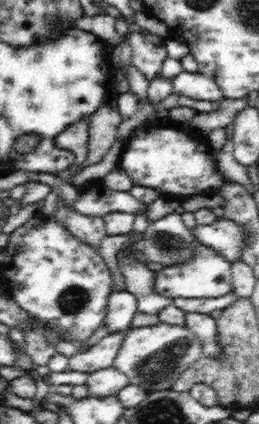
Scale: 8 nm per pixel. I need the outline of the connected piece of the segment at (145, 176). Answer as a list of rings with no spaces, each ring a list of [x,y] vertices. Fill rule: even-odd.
[[[146,123],[146,125],[140,125],[136,128],[129,138],[124,141],[124,149],[118,161],[118,166],[125,170],[134,185],[151,187],[161,195],[163,193],[196,195],[198,191],[219,193],[221,187],[230,181],[227,181],[218,170],[217,162],[211,152],[212,149],[205,138],[202,138],[202,141],[196,141],[196,139],[188,139],[188,135],[186,135],[184,139],[180,139],[180,133],[170,129],[170,127],[156,127]]]

